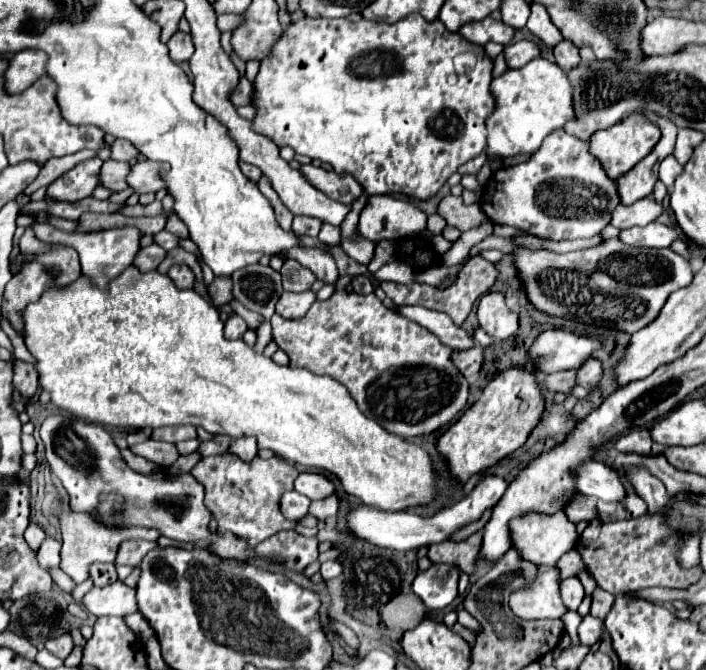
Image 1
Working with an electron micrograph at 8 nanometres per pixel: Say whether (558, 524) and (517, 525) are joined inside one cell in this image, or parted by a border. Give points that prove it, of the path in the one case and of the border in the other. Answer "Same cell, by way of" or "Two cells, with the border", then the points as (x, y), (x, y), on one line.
Same cell, by way of (536, 530)

